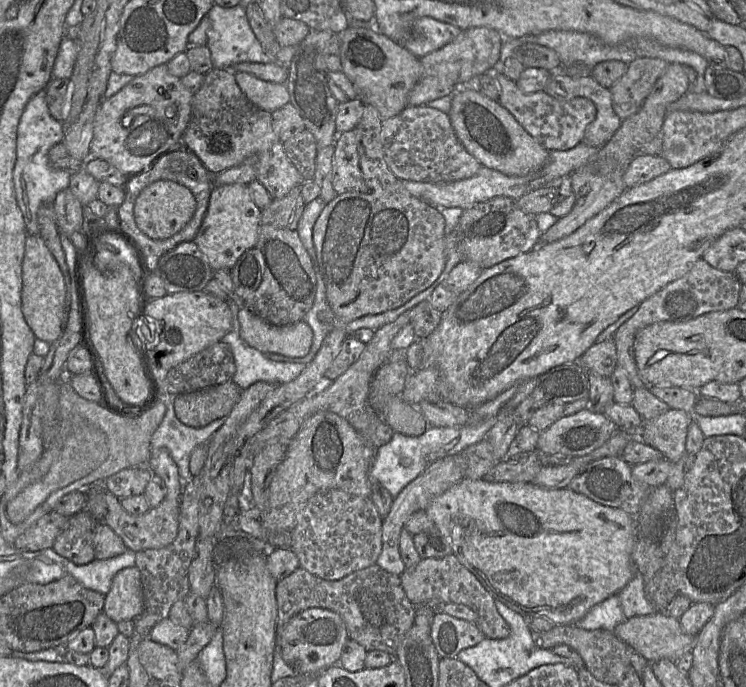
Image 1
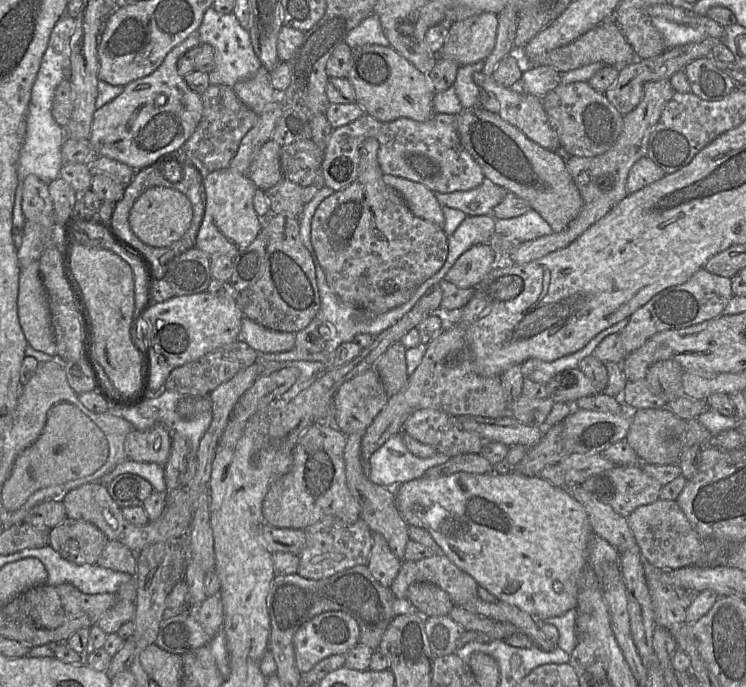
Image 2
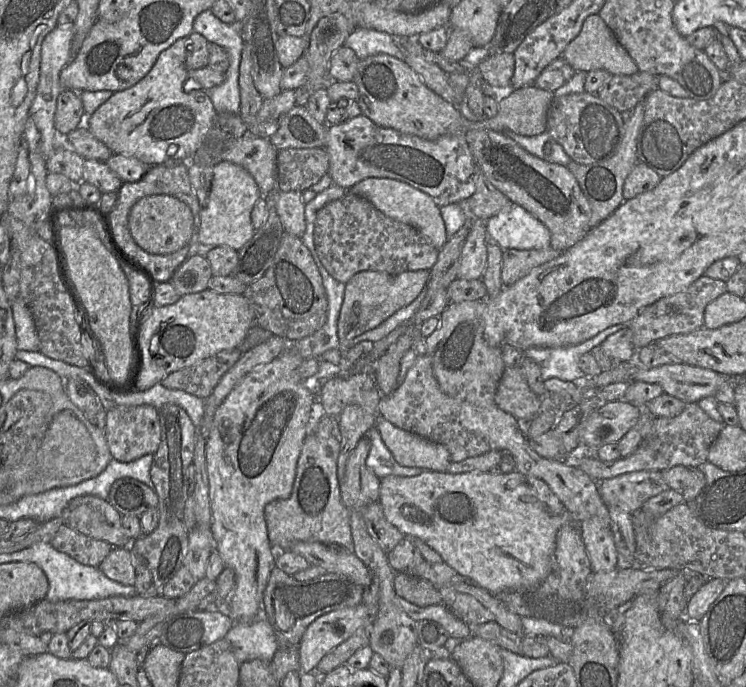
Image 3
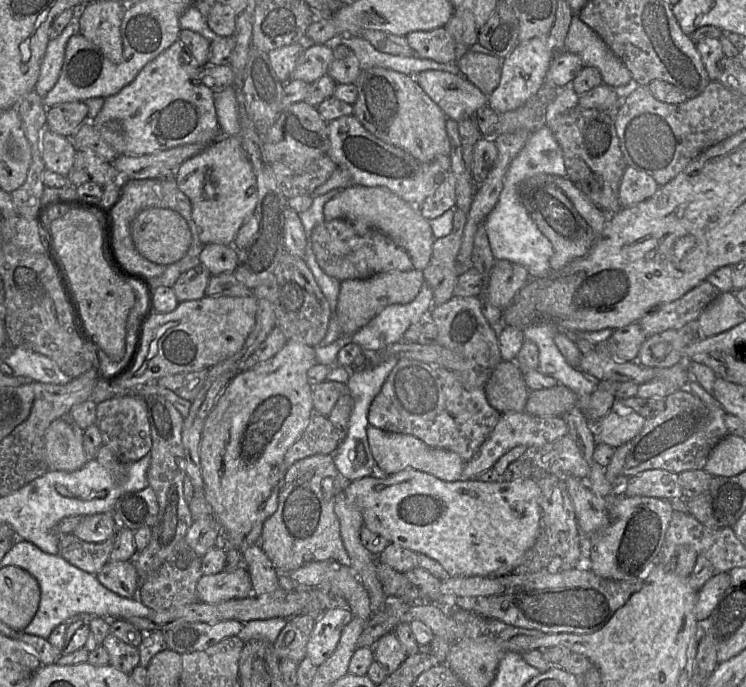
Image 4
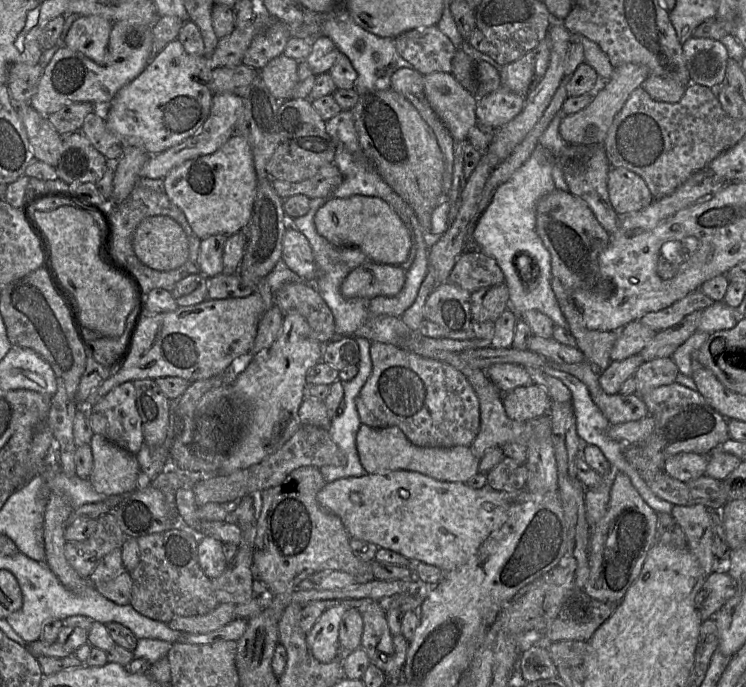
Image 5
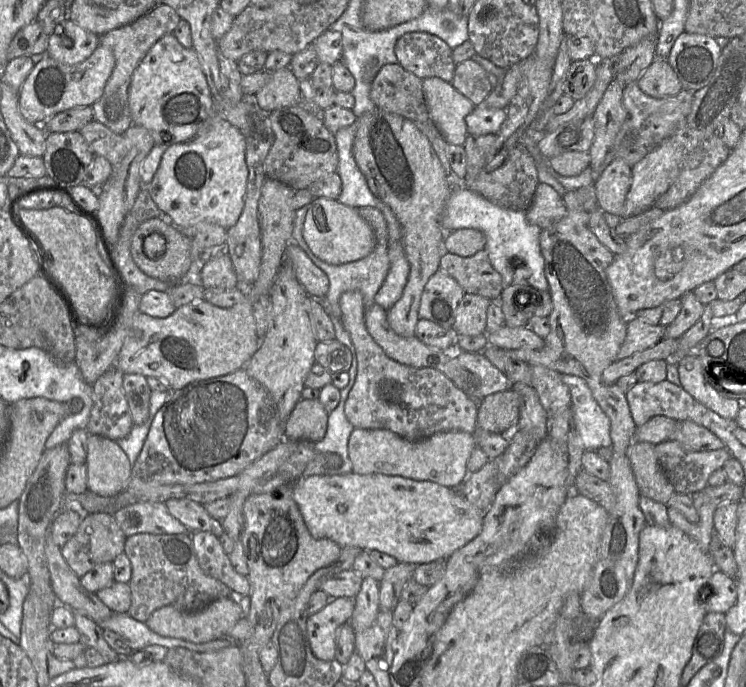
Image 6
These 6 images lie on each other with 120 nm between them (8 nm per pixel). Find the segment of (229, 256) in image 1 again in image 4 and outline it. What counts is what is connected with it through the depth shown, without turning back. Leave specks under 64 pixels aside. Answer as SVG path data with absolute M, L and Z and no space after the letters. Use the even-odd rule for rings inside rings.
M222 136L174 172L179 189L190 199L200 241L233 245L244 222L254 214L258 193L250 160L239 136Z

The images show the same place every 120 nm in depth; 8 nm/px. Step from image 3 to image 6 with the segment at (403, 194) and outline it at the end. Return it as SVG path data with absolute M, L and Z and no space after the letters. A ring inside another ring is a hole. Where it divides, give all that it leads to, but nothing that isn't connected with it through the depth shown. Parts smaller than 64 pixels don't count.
M314 198L308 205L303 238L316 257L331 265L341 265L365 258L376 245L374 232L360 216L358 209L328 198Z

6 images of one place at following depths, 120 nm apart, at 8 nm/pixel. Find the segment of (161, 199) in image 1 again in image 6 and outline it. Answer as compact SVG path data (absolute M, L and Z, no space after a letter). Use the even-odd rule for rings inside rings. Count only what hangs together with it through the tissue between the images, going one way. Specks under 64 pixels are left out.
M150 218L132 236L131 254L136 265L150 277L166 282L187 281L193 264L193 241L169 220ZM154 233L165 238L166 250L160 258L151 260L143 252L143 242Z

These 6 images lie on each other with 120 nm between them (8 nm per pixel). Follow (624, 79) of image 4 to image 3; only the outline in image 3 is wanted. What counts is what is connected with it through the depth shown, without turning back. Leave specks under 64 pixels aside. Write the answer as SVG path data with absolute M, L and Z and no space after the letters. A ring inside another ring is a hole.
M598 14L590 15L585 19L580 33L567 45L561 57L575 72L587 73L593 70L604 70L610 75L628 76L639 71L635 61Z

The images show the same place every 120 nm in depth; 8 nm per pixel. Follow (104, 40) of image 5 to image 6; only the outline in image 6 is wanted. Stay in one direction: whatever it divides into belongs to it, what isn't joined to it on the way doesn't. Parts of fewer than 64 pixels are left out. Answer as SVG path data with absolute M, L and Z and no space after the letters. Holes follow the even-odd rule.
M67 19L56 34L49 37L47 55L66 65L75 65L90 57L100 45L100 36Z

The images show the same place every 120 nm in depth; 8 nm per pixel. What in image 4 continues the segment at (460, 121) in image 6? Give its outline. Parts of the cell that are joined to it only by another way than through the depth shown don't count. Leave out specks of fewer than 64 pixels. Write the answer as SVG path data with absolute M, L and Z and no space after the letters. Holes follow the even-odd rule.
M426 70L415 78L447 118L456 122L476 115L478 109L487 104L488 96L460 74Z

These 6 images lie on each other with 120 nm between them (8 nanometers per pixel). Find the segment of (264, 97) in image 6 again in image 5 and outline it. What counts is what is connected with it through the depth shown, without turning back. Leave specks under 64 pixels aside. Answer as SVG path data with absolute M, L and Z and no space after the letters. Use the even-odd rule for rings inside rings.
M281 54L259 71L270 93L280 102L293 97L298 81L298 63L296 59Z

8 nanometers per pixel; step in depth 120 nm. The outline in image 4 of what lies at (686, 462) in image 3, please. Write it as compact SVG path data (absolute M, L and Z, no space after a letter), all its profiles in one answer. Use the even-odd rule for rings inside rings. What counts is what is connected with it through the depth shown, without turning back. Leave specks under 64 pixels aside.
M678 390L665 397L665 408L656 416L646 419L640 433L629 442L629 452L618 481L653 469L681 473L701 470L713 447L728 435L724 409L708 405L688 390Z

